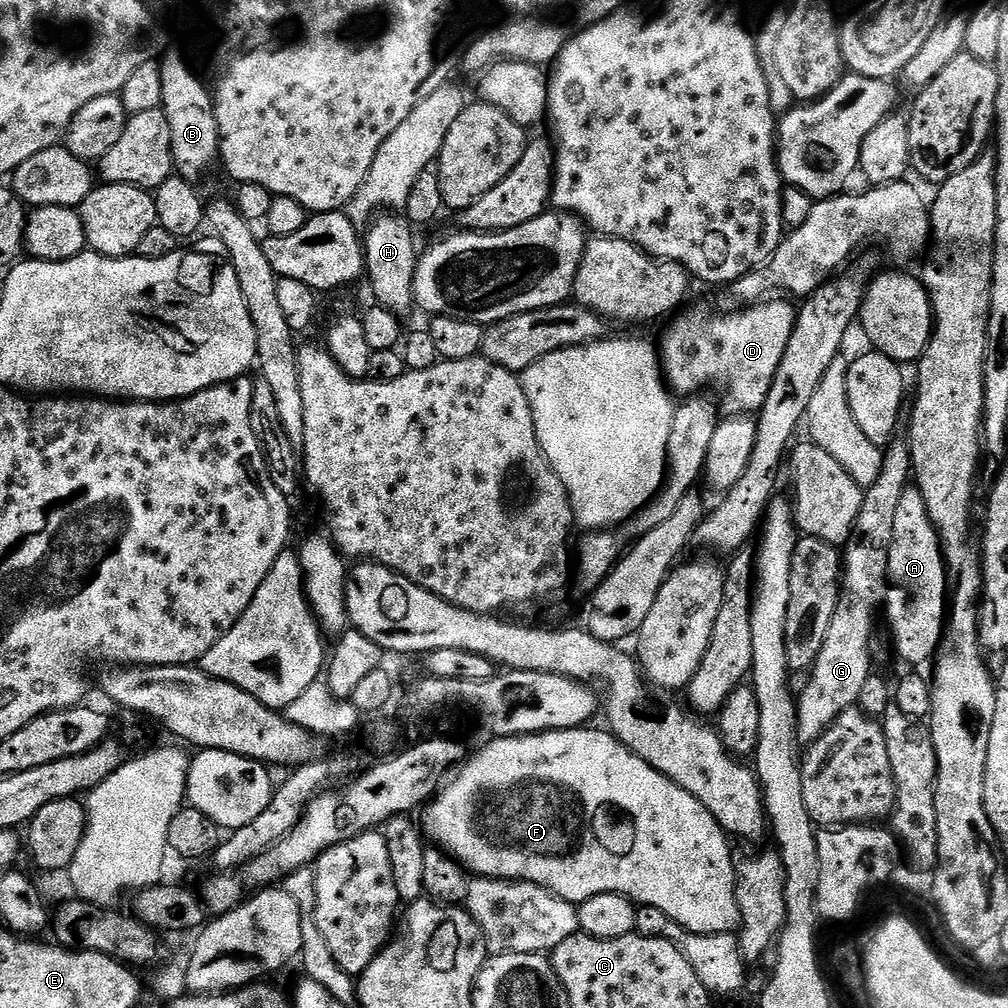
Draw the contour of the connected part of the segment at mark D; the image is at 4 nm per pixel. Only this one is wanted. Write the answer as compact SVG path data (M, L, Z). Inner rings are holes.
M769 298L743 310L728 310L732 312L725 316L708 308L673 315L672 325L658 343L665 385L680 398L708 390L704 388L721 388L724 397L718 404L729 417L759 413L770 394L774 374L778 374L778 362L786 354L790 334L796 329L797 309L787 302L784 298Z

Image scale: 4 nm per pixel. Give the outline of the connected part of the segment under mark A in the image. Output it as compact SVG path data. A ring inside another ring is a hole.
M909 486L898 502L887 556L887 576L890 587L885 596L884 615L897 654L914 666L931 663L939 651L946 627L947 565L925 499L915 486Z

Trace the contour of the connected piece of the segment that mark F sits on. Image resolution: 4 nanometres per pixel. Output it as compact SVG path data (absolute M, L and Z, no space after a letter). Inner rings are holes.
M596 726L566 728L563 732L539 732L537 736L502 736L489 739L487 741L489 744L486 745L485 748L478 749L473 756L471 753L471 755L465 759L464 763L459 765L457 772L460 773L458 773L456 777L453 775L451 779L441 787L440 791L428 800L426 807L423 809L423 812L425 811L424 820L422 819L422 831L425 837L427 837L435 847L447 853L447 855L449 852L449 854L453 856L449 857L451 857L459 867L467 870L476 878L483 878L486 880L525 880L526 882L536 884L538 887L546 889L547 892L553 892L558 898L562 898L566 902L570 902L577 906L585 904L590 898L594 898L598 894L613 892L619 896L628 897L629 900L635 902L637 905L649 904L650 906L658 906L658 910L662 910L662 914L666 914L671 923L682 926L687 932L696 933L698 937L709 936L710 934L722 934L723 932L735 933L740 926L740 907L736 901L736 864L734 863L734 859L732 860L732 848L728 845L730 840L724 829L717 824L715 818L710 814L710 810L706 810L706 806L702 806L702 802L698 802L698 798L694 798L686 790L682 790L674 781L667 780L662 773L658 770L654 770L642 758L638 758L625 746L625 744L621 744L620 741L612 735L611 731L603 730L604 732L599 732L598 729L592 727Z

